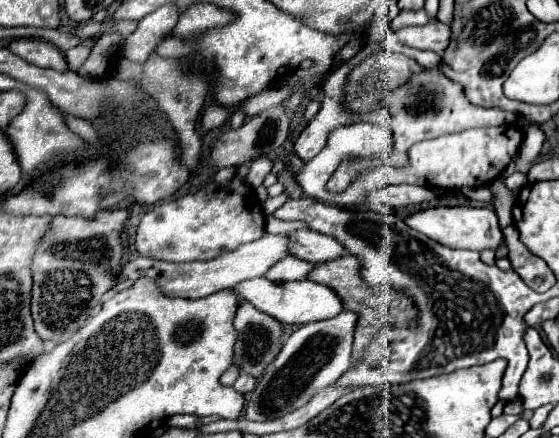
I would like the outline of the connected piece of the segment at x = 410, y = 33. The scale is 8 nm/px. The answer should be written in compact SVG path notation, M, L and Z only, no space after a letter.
M429 21L423 27L403 27L397 33L397 39L413 49L429 49L441 53L449 45L451 31L441 21Z

